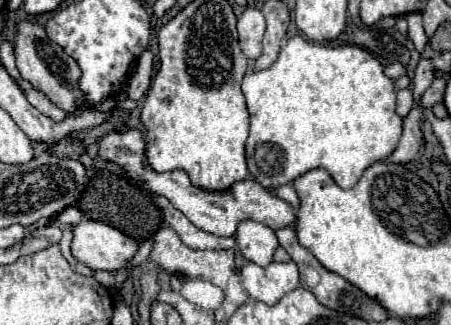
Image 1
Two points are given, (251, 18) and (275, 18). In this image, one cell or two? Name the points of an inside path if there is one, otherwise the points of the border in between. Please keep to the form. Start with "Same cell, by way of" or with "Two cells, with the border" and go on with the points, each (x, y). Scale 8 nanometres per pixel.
Two cells, with the border (251, 63), (255, 62), (263, 51), (266, 20), (259, 7)

